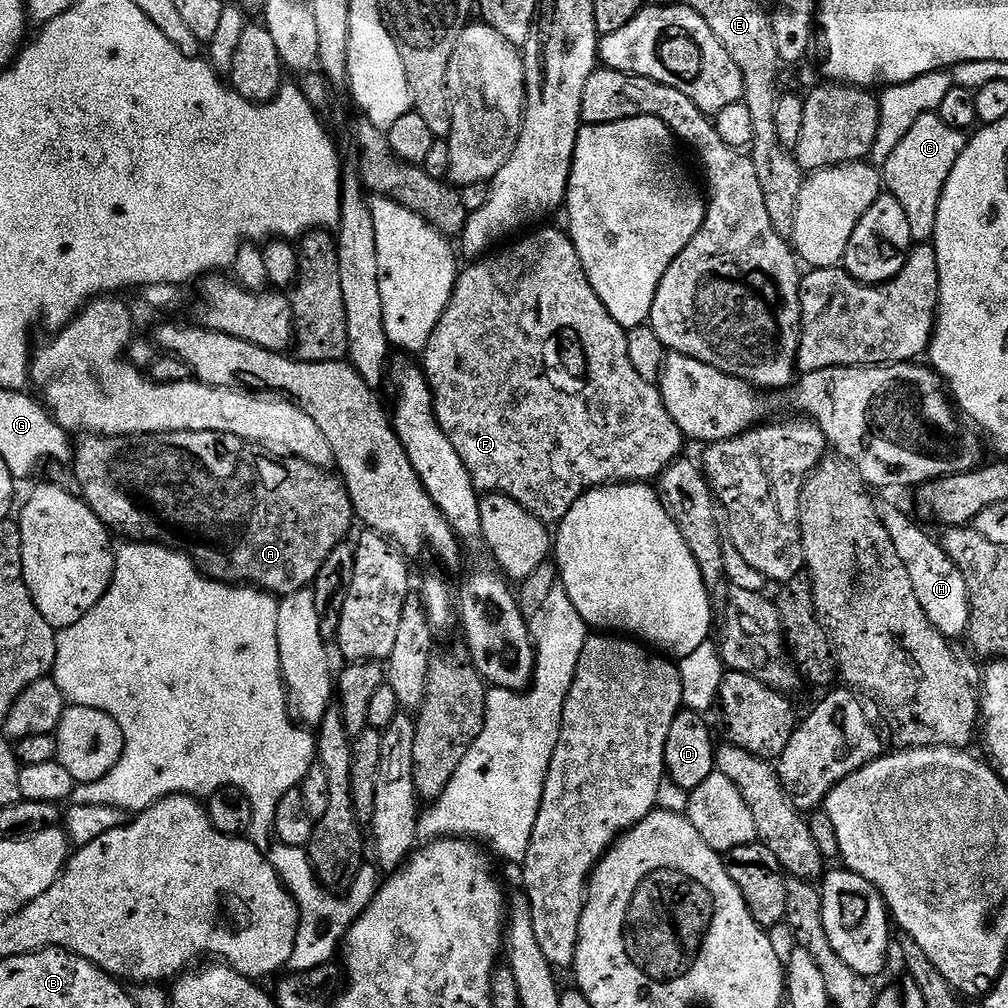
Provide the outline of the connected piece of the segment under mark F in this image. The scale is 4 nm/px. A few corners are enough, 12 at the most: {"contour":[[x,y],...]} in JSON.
{"contour":[[549,226],[422,367],[476,491],[552,526],[686,437]]}

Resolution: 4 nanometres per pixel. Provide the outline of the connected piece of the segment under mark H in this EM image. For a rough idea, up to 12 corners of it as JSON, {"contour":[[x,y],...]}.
{"contour":[[888,500],[876,513],[922,610],[950,640],[972,616],[943,545]]}

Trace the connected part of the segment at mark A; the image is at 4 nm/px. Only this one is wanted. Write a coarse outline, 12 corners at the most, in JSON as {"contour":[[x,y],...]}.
{"contour":[[88,434],[120,538],[283,598],[349,539],[343,479],[234,434]]}

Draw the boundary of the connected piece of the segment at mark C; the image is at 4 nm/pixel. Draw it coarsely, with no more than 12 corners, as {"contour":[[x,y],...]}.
{"contour":[[927,112],[882,165],[913,241],[935,237],[968,142]]}

